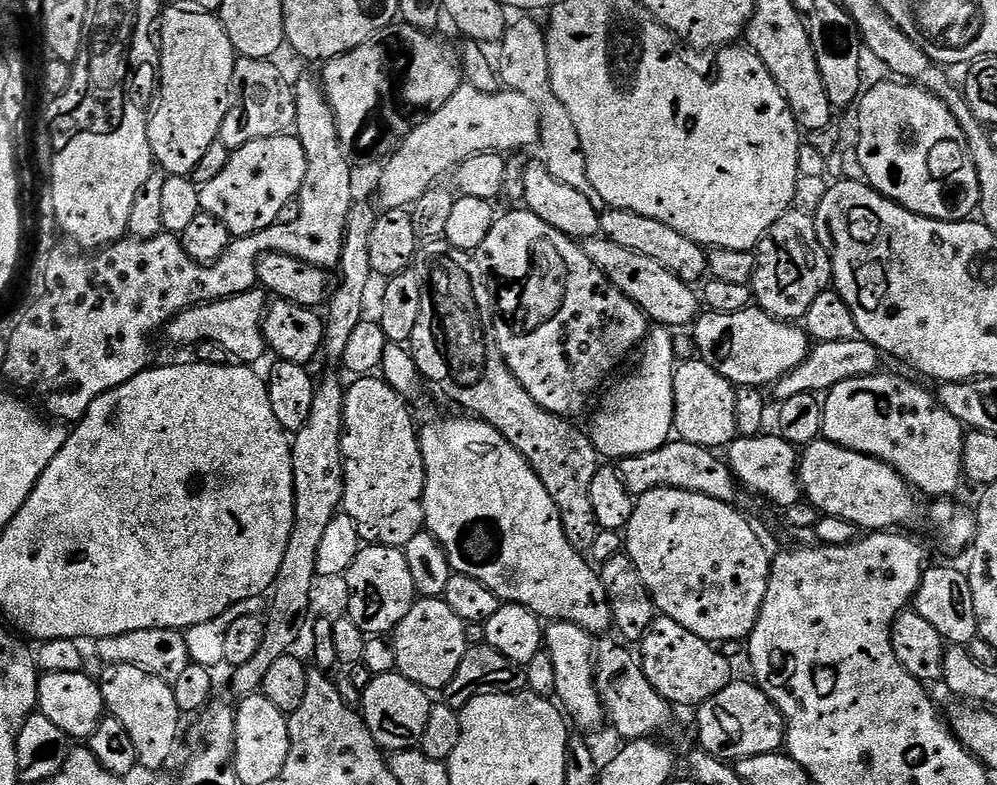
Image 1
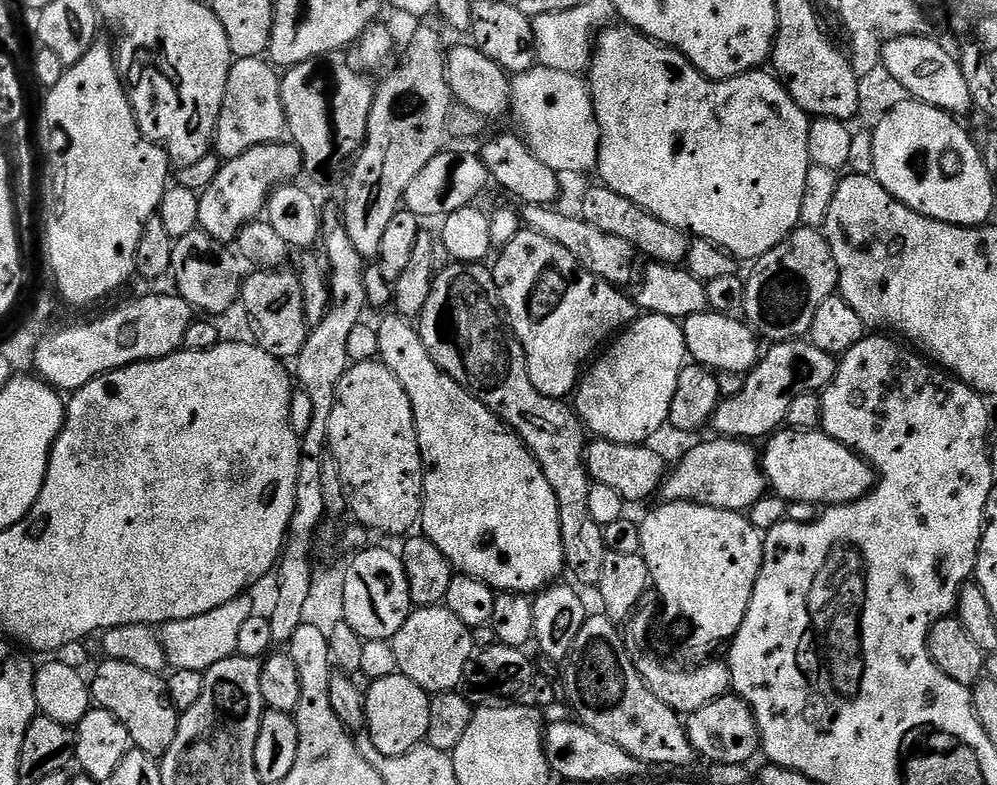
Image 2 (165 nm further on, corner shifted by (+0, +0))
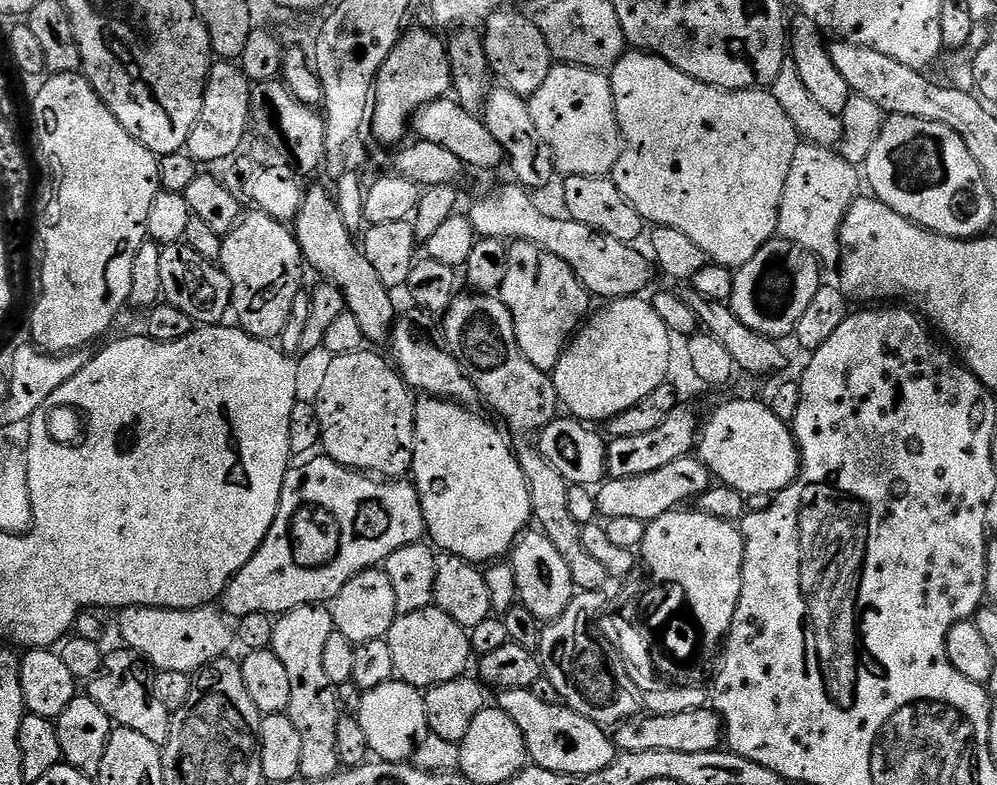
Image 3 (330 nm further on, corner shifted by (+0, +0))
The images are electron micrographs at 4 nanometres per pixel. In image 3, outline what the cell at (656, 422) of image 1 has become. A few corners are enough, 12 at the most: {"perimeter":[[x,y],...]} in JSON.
{"perimeter":[[647,299],[605,303],[550,373],[575,419],[607,422],[669,379]]}

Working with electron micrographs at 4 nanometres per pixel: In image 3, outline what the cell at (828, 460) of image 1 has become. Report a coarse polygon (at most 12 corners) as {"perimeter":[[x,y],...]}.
{"perimeter":[[760,400],[705,419],[698,459],[719,483],[772,496],[800,474],[793,429]]}

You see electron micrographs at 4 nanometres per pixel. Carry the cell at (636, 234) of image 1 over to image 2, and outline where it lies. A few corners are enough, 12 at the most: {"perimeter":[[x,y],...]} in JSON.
{"perimeter":[[603,186],[578,209],[657,264],[683,265],[685,233]]}

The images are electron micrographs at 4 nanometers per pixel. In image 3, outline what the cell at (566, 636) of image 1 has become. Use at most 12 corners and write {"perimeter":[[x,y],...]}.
{"perimeter":[[539,530],[510,553],[519,603],[559,618],[578,589],[566,558]]}

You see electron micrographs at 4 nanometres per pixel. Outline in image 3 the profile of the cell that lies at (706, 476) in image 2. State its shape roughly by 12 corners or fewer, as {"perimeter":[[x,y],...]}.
{"perimeter":[[695,455],[638,478],[605,479],[596,508],[657,520],[713,487]]}

